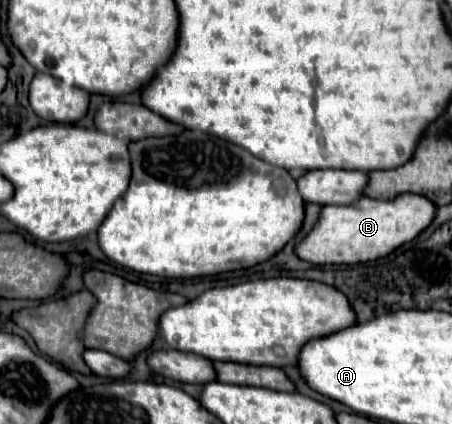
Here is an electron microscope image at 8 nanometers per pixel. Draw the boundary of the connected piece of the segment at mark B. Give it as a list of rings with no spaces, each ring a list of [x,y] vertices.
[[[412,192],[398,194],[392,200],[374,200],[360,196],[354,204],[348,206],[324,206],[320,210],[318,222],[314,228],[296,244],[294,252],[298,258],[312,264],[356,264],[382,258],[402,246],[404,242],[414,240],[434,218],[436,206]]]

